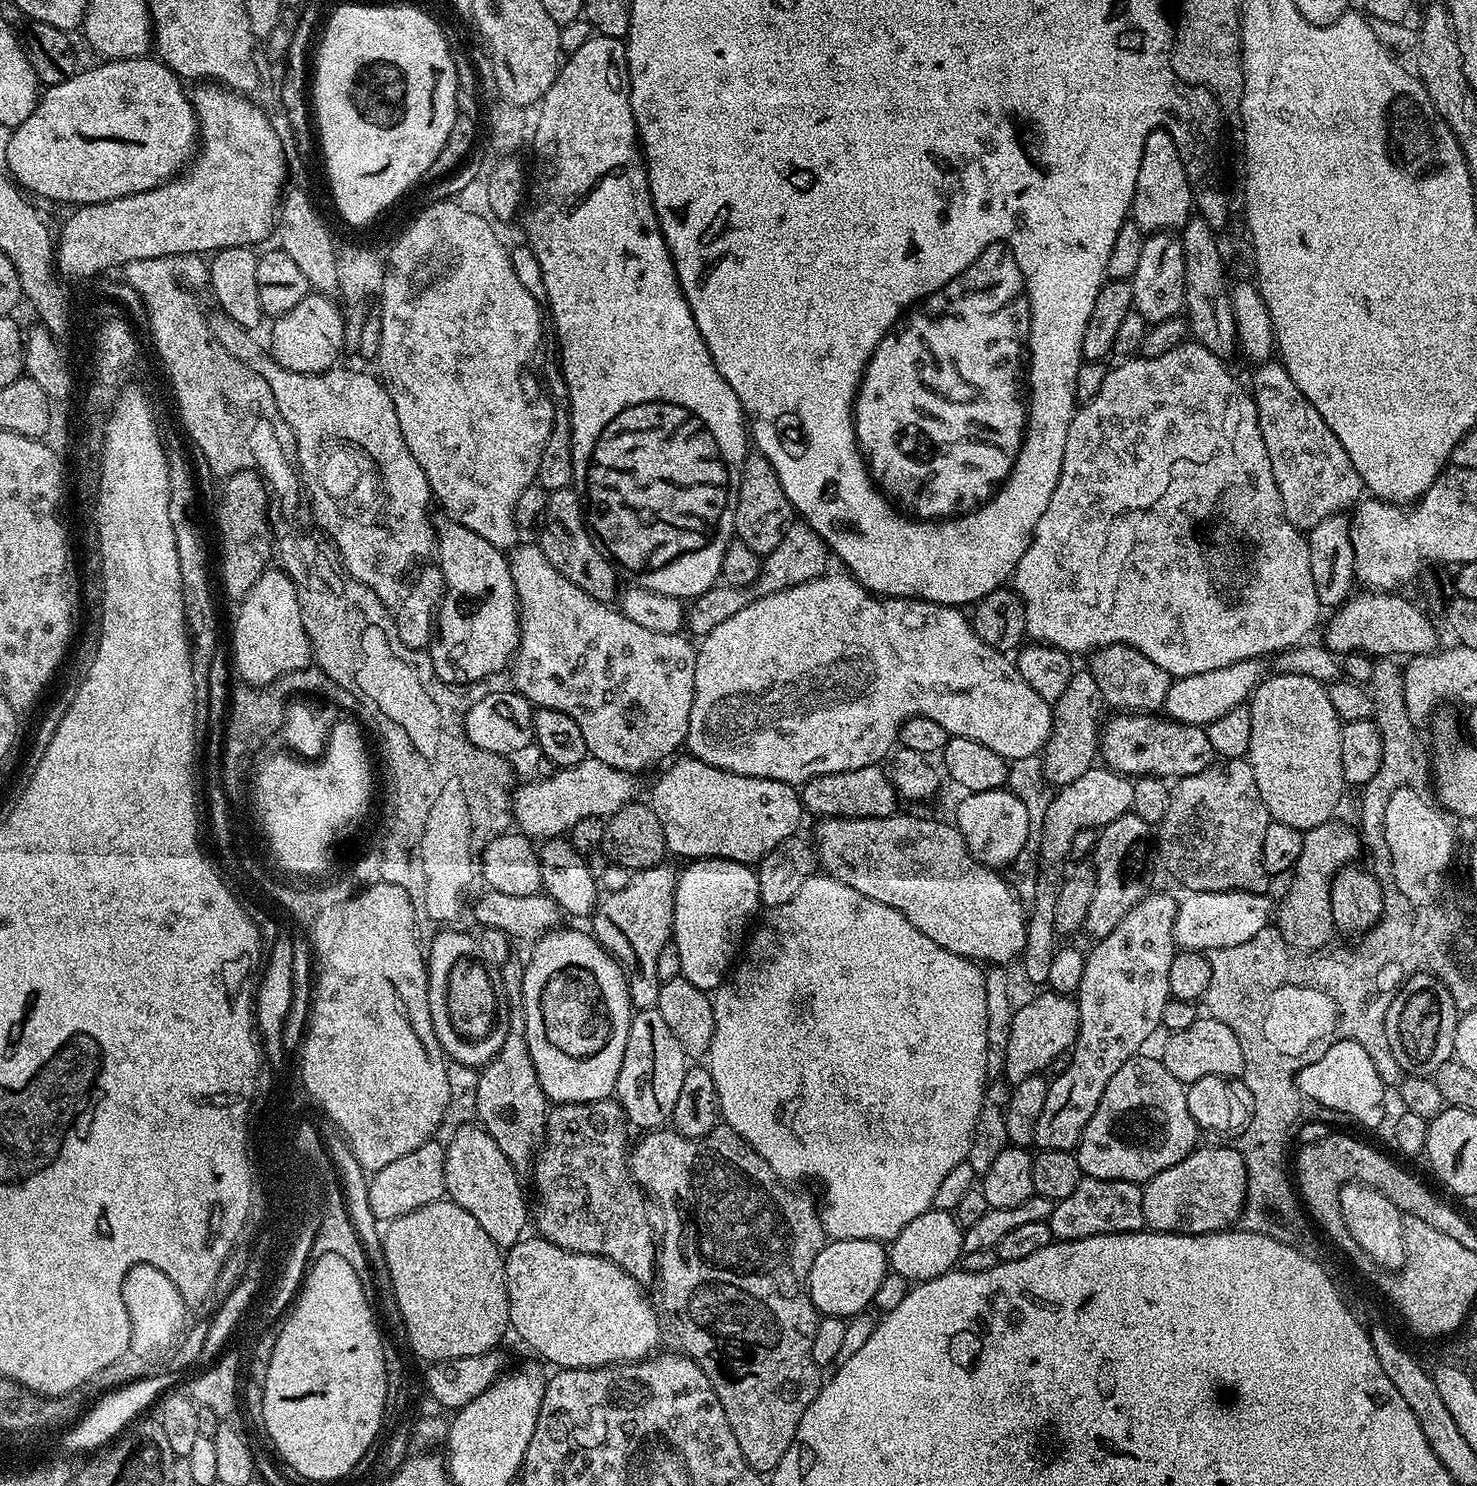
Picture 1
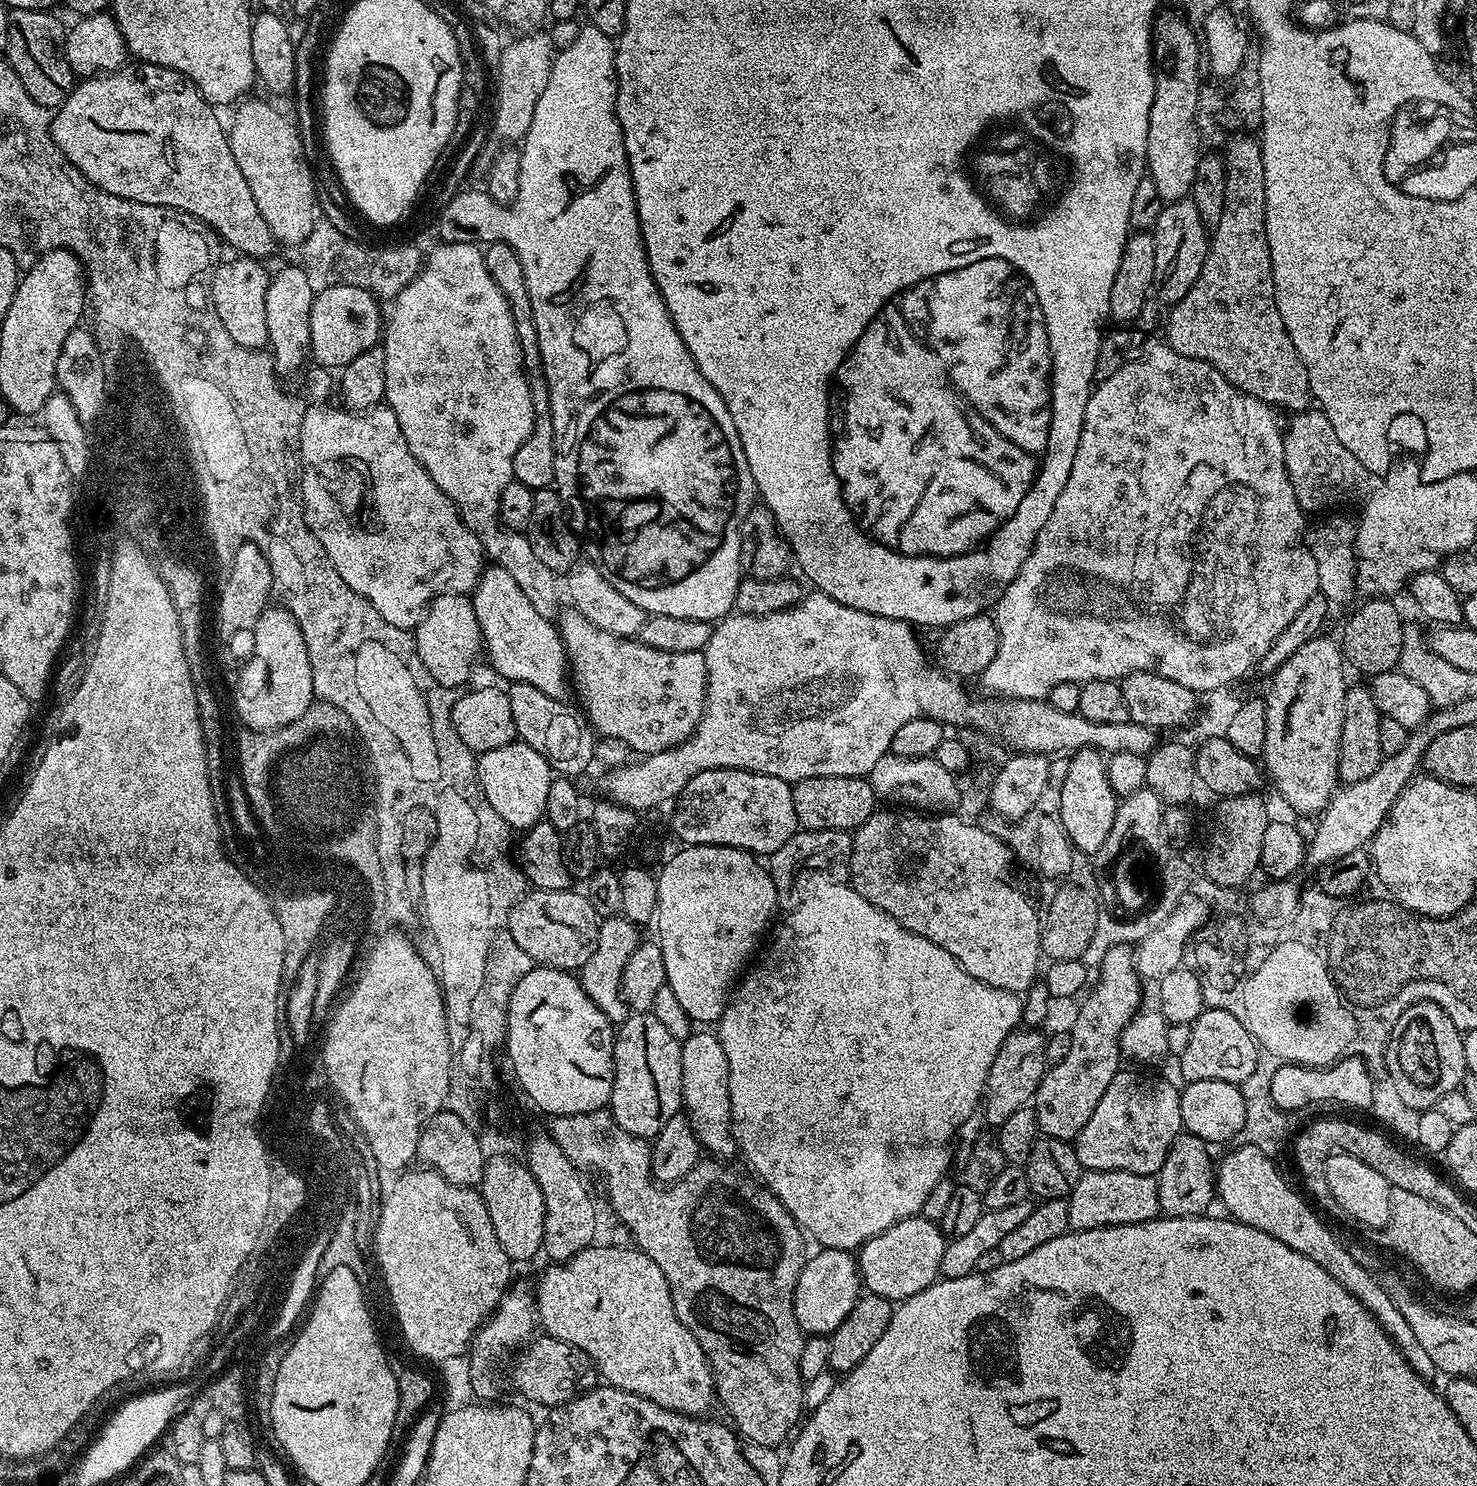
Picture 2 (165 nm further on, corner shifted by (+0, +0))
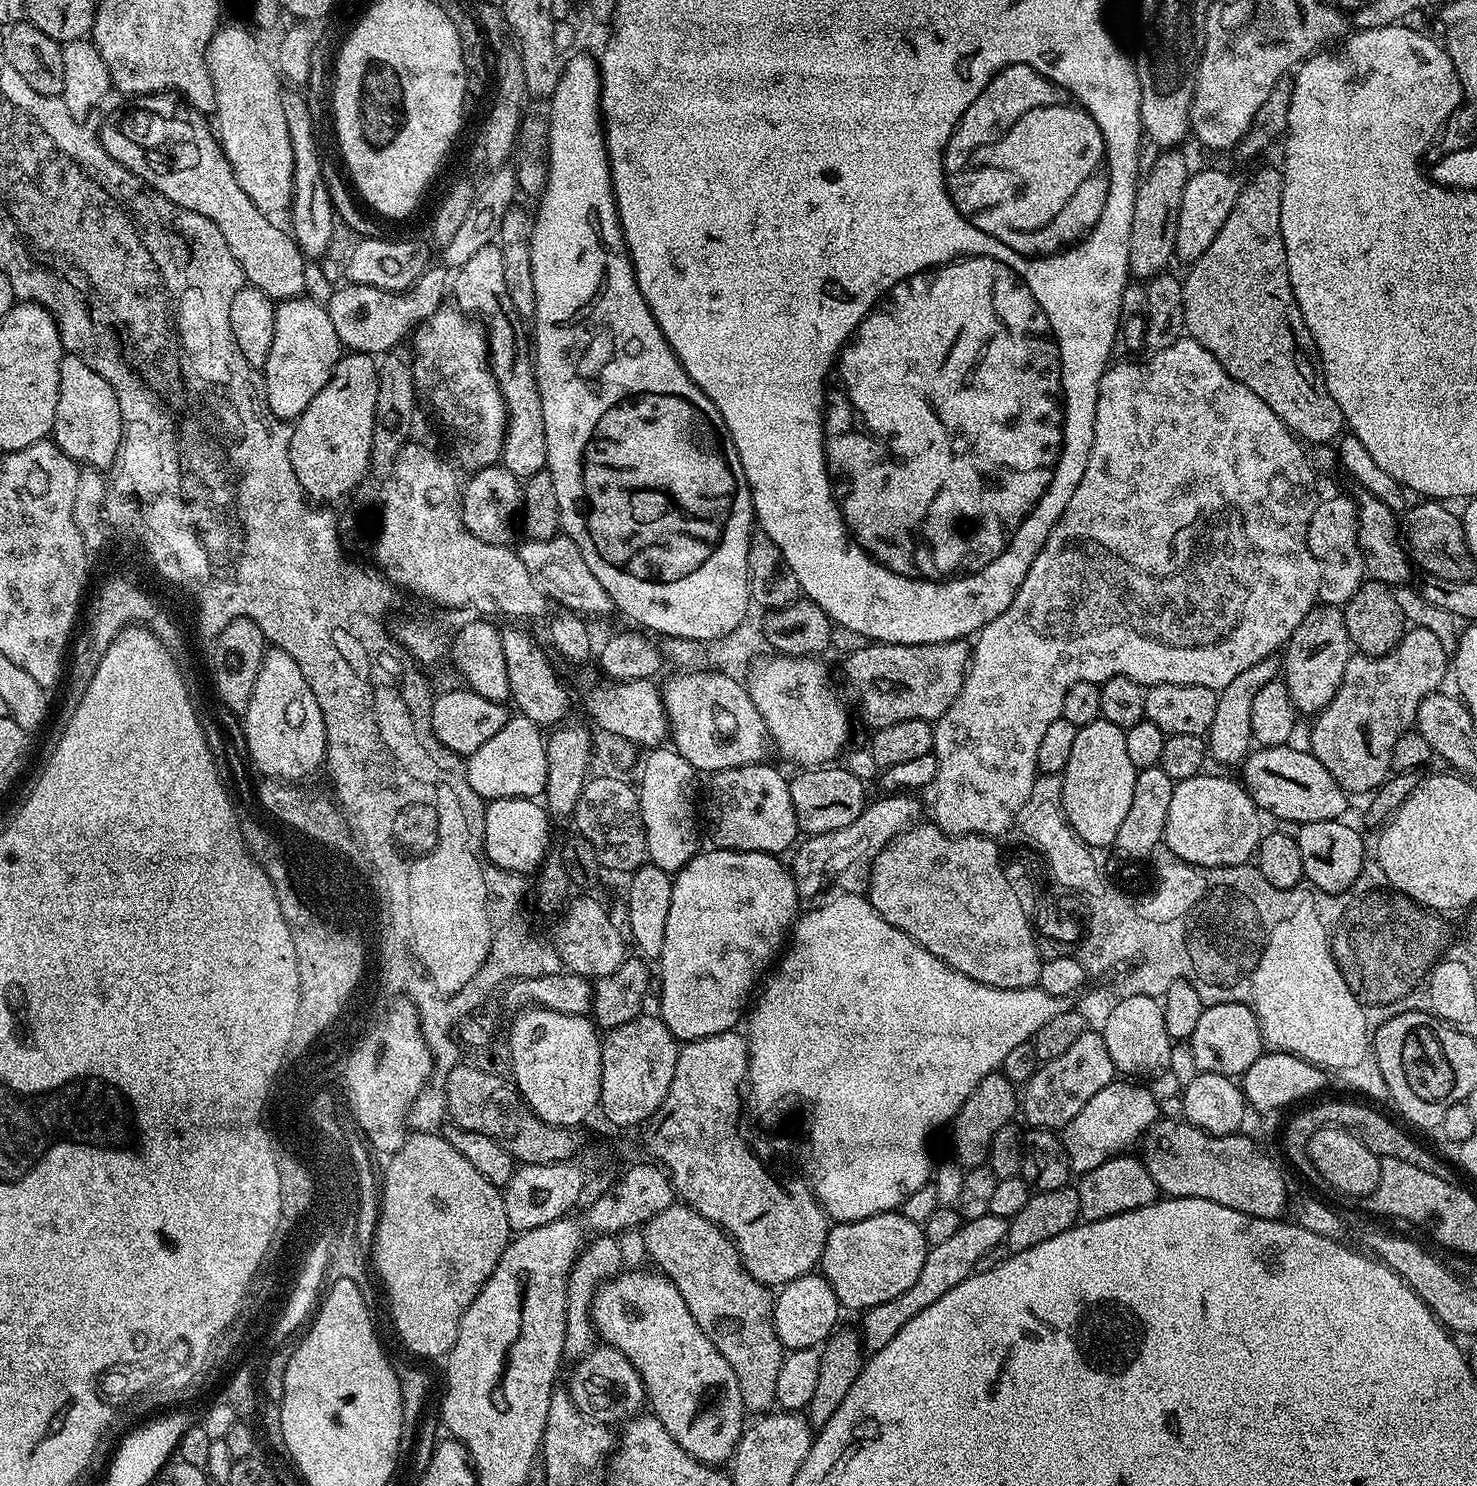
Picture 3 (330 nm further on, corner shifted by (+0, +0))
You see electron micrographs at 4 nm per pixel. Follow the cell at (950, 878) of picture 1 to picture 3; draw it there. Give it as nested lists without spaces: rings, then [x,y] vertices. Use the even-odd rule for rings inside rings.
[[[917,823],[907,828],[900,836],[895,836],[892,841],[878,854],[872,863],[872,873],[868,879],[866,899],[872,903],[874,910],[890,922],[898,930],[902,930],[914,942],[918,942],[930,954],[934,954],[942,962],[946,962],[954,970],[966,974],[970,979],[977,980],[991,988],[1031,988],[1039,985],[1041,959],[1037,952],[1032,952],[1032,936],[1028,936],[1028,924],[1024,924],[1024,916],[1020,916],[1020,904],[1016,904],[1016,896],[1008,892],[1008,884],[1004,884],[1004,876],[1000,876],[1000,868],[996,868],[996,848],[992,848],[992,838],[987,836],[949,836],[936,827],[935,823]]]

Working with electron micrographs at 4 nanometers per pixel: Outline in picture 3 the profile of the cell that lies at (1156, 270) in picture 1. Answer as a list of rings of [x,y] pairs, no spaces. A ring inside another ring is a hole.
[[[1204,168],[1201,172],[1193,171],[1186,182],[1186,190],[1182,190],[1182,210],[1178,210],[1178,234],[1176,235],[1175,259],[1195,262],[1210,250],[1210,242],[1218,238],[1218,230],[1222,230],[1222,222],[1230,218],[1230,210],[1234,202],[1238,202],[1238,194],[1242,187],[1232,172],[1223,172],[1220,168]]]

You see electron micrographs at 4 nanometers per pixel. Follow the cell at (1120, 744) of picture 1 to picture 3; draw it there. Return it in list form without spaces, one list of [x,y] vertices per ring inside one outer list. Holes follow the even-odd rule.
[[[1279,744],[1273,748],[1257,747],[1244,757],[1242,785],[1261,813],[1269,812],[1276,820],[1289,820],[1293,826],[1338,820],[1348,808],[1349,797],[1330,778],[1330,770],[1312,756],[1311,751]]]

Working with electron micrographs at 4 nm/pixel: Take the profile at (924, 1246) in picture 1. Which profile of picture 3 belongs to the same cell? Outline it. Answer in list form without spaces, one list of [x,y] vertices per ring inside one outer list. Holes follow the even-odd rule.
[[[903,1211],[883,1212],[845,1224],[833,1223],[818,1268],[830,1282],[841,1309],[867,1310],[906,1294],[914,1286],[929,1247],[923,1227],[910,1222]]]

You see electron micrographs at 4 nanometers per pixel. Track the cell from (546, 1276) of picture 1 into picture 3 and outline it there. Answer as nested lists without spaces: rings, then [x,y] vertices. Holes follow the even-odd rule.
[[[621,1271],[620,1275],[612,1277],[596,1289],[591,1314],[597,1337],[607,1347],[617,1348],[622,1354],[626,1354],[626,1358],[630,1358],[632,1365],[640,1371],[651,1415],[657,1416],[662,1426],[670,1430],[674,1442],[678,1442],[678,1446],[682,1446],[686,1454],[690,1454],[695,1460],[701,1460],[703,1464],[727,1465],[736,1453],[740,1435],[746,1427],[742,1390],[730,1362],[722,1358],[714,1342],[710,1342],[698,1322],[694,1322],[686,1302],[682,1302],[682,1294],[678,1294],[667,1276],[655,1271],[628,1271]]]

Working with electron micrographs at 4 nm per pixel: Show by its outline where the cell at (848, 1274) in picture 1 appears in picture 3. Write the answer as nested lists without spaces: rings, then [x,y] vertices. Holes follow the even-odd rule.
[[[822,1274],[799,1276],[797,1280],[783,1285],[774,1296],[772,1306],[774,1330],[778,1334],[780,1345],[786,1350],[816,1348],[823,1345],[837,1327],[836,1319],[840,1315],[842,1315],[840,1303],[836,1301],[830,1282]]]

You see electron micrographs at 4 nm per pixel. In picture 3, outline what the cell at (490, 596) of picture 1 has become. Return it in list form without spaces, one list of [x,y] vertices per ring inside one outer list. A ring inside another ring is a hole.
[[[655,679],[618,680],[596,684],[584,696],[584,708],[588,716],[604,732],[617,741],[629,745],[641,744],[644,750],[659,748],[669,739],[668,715],[664,709],[664,698]]]

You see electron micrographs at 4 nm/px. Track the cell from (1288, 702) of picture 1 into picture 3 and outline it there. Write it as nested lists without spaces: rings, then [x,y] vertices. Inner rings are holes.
[[[1323,603],[1312,608],[1310,614],[1306,614],[1306,618],[1302,618],[1298,630],[1294,630],[1294,634],[1288,639],[1287,652],[1288,657],[1283,657],[1282,660],[1282,679],[1284,685],[1290,690],[1290,698],[1294,702],[1297,713],[1319,714],[1334,698],[1334,694],[1342,682],[1342,674],[1346,670],[1346,662],[1354,654],[1352,639],[1346,630],[1343,611],[1339,607]]]

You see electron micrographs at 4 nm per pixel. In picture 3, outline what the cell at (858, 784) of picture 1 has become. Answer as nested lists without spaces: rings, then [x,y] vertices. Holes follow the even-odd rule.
[[[821,766],[818,768],[810,768],[807,770],[797,771],[797,776],[794,775],[789,779],[788,785],[790,786],[790,802],[794,802],[794,814],[796,815],[796,827],[801,833],[808,836],[821,836],[827,832],[834,830],[842,830],[846,826],[850,826],[850,822],[854,822],[858,818],[858,814],[862,814],[866,807],[866,799],[864,800],[864,784],[851,772],[848,768],[836,768],[837,766]]]

